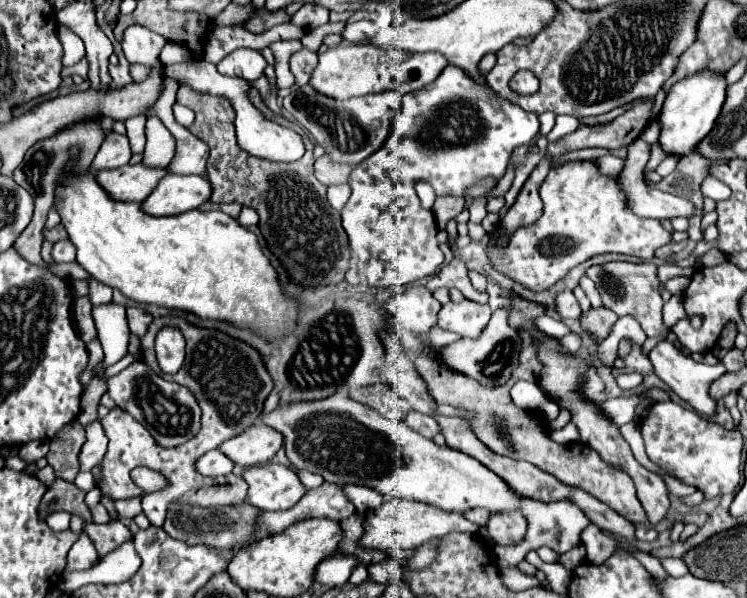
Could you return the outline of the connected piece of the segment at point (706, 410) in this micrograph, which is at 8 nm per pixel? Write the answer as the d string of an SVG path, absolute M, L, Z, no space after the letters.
M662 340L660 344L656 344L656 346L648 352L648 358L652 360L656 374L658 374L684 402L688 402L696 412L700 412L700 414L706 416L706 418L712 418L712 416L716 414L716 408L718 408L718 406L716 406L716 400L708 394L708 388L710 388L710 384L712 384L716 378L720 378L720 376L726 372L722 362L716 364L716 366L698 364L698 362L694 362L690 356L680 354L668 340Z

